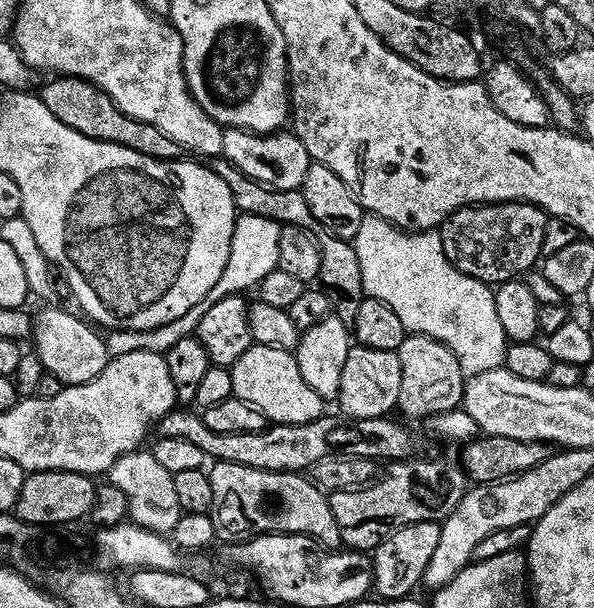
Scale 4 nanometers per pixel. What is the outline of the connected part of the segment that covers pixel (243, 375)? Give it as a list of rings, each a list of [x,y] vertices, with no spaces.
[[[255,344],[229,371],[233,378],[234,399],[257,409],[272,425],[308,424],[325,414],[325,402],[317,390],[312,390],[309,382],[301,378],[301,366],[297,366],[294,352]]]

